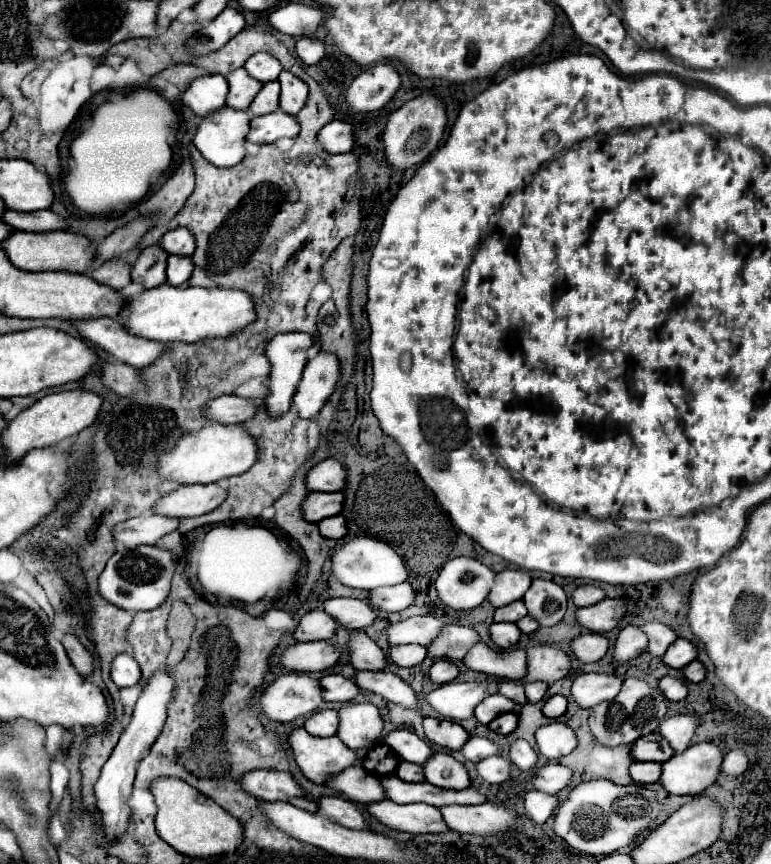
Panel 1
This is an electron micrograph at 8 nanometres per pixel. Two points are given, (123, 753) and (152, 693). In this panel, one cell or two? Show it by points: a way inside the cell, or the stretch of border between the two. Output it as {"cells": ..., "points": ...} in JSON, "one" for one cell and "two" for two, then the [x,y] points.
{"cells":"one","points":[[139,723]]}

